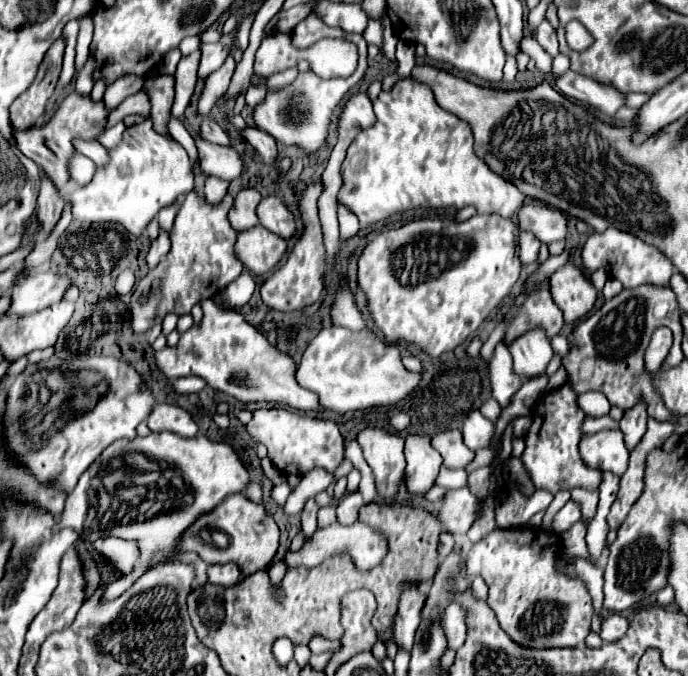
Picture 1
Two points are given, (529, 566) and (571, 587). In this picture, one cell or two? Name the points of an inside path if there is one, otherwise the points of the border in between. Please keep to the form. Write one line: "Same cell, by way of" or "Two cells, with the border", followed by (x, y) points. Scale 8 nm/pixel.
Same cell, by way of (551, 578)

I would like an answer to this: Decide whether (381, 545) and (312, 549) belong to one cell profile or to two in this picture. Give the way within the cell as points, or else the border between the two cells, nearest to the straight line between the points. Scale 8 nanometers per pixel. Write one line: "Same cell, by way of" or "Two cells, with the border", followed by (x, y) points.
Same cell, by way of (334, 542)

